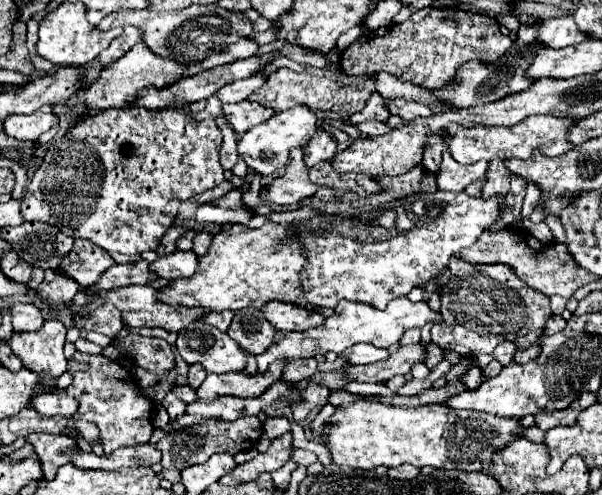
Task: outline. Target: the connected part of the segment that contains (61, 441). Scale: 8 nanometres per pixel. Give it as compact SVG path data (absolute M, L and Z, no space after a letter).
M32 433L26 437L28 443L34 445L40 463L42 463L42 471L44 471L44 479L54 479L58 467L62 467L64 463L68 463L70 459L66 459L66 455L62 451L66 449L80 449L78 443L72 437L66 435L50 435L50 433Z

